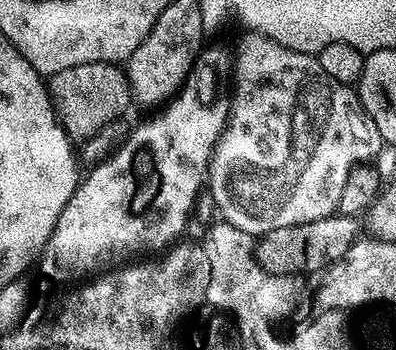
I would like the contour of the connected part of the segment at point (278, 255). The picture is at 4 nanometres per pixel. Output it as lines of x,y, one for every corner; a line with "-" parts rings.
333,215
311,223
295,224
292,227
278,227
274,231
259,234
254,245
257,266
265,274
283,277
301,276
300,273
317,274
341,258
356,240
357,218

